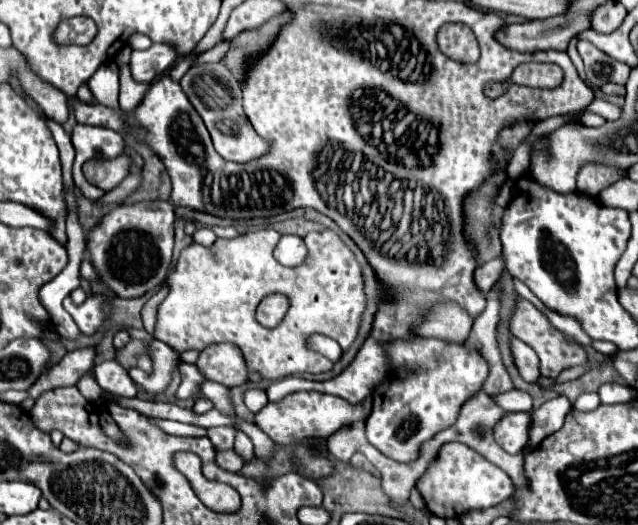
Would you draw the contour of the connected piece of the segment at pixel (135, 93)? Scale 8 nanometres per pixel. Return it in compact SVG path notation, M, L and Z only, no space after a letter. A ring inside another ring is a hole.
M120 67L120 109L124 109L124 111L134 109L142 101L146 89L148 89L148 85L136 83L132 79L130 67Z

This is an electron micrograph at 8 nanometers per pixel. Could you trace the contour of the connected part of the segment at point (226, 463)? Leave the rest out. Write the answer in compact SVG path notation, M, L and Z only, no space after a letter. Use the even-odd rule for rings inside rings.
M228 449L228 451L220 451L220 453L216 455L216 463L218 463L222 469L226 469L226 471L236 473L236 471L242 469L244 459L242 459L234 449Z

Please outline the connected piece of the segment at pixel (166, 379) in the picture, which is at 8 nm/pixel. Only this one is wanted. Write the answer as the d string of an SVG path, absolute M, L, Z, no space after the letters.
M152 339L148 343L148 351L150 351L150 359L152 359L152 373L146 373L138 367L128 369L128 373L142 391L156 397L168 389L168 385L172 381L172 373L180 365L180 353L158 339Z

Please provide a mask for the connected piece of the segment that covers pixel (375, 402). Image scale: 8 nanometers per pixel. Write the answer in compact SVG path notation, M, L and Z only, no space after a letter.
M424 337L416 341L396 341L392 347L388 345L386 353L392 361L392 371L406 365L414 369L414 375L404 381L388 377L372 391L372 413L366 419L366 437L384 455L396 461L412 461L422 441L456 421L462 403L474 389L482 387L488 365L476 351L468 351L460 343Z

